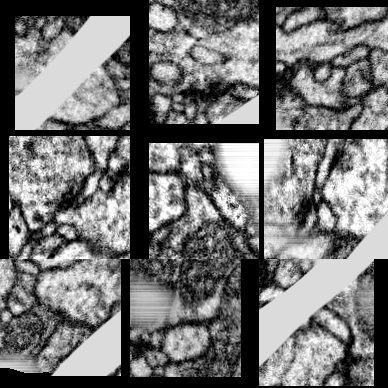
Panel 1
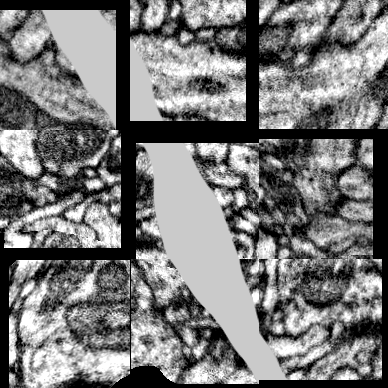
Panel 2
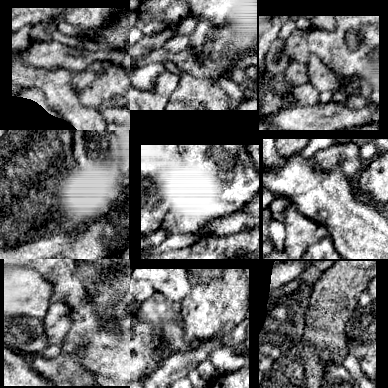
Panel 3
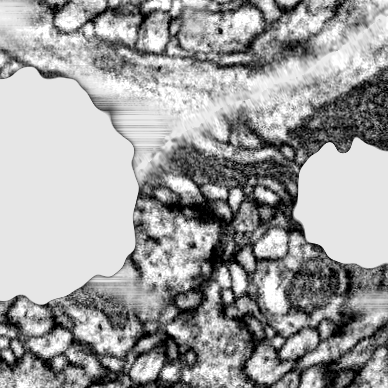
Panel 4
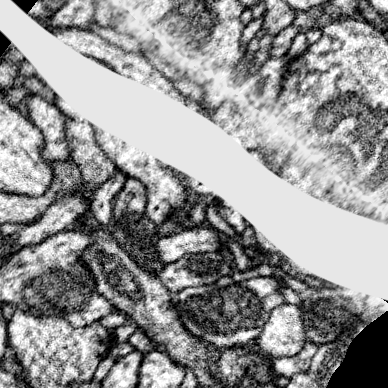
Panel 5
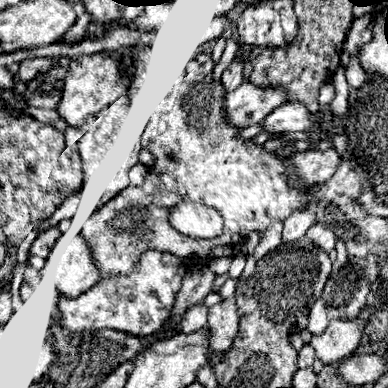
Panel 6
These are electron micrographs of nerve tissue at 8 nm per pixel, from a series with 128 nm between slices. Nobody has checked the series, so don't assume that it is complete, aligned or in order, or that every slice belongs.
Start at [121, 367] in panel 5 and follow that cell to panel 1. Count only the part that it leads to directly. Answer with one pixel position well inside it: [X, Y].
[226, 11]

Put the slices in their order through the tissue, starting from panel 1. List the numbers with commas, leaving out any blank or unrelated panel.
1, 6, 3, 4, 2, 5

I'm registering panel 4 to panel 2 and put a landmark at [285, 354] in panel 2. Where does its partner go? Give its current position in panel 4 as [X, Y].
[271, 365]

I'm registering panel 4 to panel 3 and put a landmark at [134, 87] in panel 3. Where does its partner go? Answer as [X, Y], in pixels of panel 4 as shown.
[164, 295]

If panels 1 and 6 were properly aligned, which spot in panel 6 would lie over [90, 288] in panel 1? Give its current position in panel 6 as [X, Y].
[135, 303]

